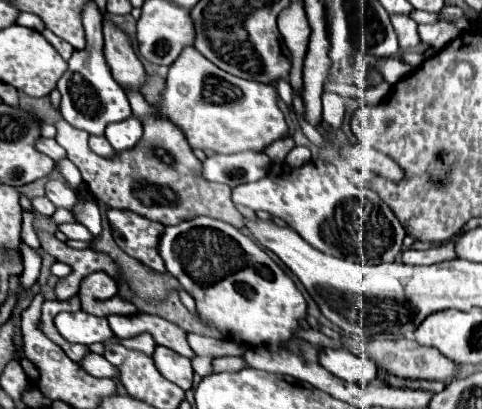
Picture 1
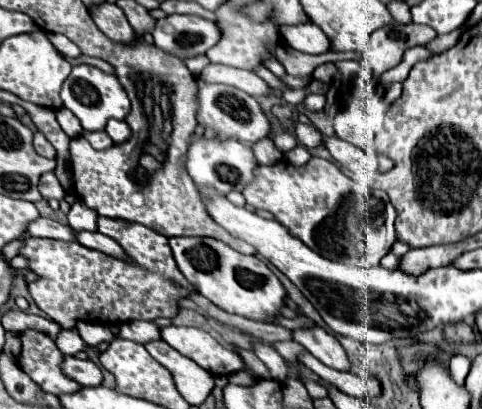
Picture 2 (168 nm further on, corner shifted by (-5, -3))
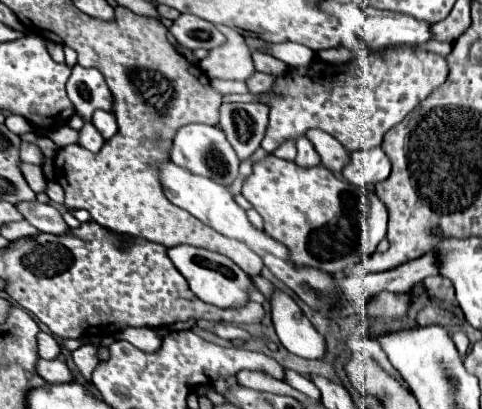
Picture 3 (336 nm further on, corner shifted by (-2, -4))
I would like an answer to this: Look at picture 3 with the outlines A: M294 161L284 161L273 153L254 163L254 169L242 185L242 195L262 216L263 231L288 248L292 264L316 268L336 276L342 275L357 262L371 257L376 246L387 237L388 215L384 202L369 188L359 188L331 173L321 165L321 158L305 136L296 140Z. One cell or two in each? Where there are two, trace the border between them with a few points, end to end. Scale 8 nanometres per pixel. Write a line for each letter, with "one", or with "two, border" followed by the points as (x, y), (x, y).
A: two, border (292, 162), (295, 162), (300, 167), (320, 165)

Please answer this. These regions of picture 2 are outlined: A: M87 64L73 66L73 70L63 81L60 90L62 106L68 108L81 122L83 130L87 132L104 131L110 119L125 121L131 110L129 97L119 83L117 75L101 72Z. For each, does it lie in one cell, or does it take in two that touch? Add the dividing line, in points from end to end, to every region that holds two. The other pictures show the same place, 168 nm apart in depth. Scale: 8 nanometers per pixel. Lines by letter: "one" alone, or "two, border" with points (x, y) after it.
A: one

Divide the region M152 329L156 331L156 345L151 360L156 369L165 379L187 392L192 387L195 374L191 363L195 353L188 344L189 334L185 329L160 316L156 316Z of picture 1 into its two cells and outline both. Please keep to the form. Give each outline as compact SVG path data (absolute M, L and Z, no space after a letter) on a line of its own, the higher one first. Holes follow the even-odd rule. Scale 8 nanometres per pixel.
M156 316L152 329L156 331L156 344L169 347L186 358L195 357L194 350L188 344L187 335L189 334L185 329L181 329L175 323L165 321L160 316Z
M156 344L151 360L165 379L187 392L192 387L194 369L191 358L186 358L176 351L161 344Z

